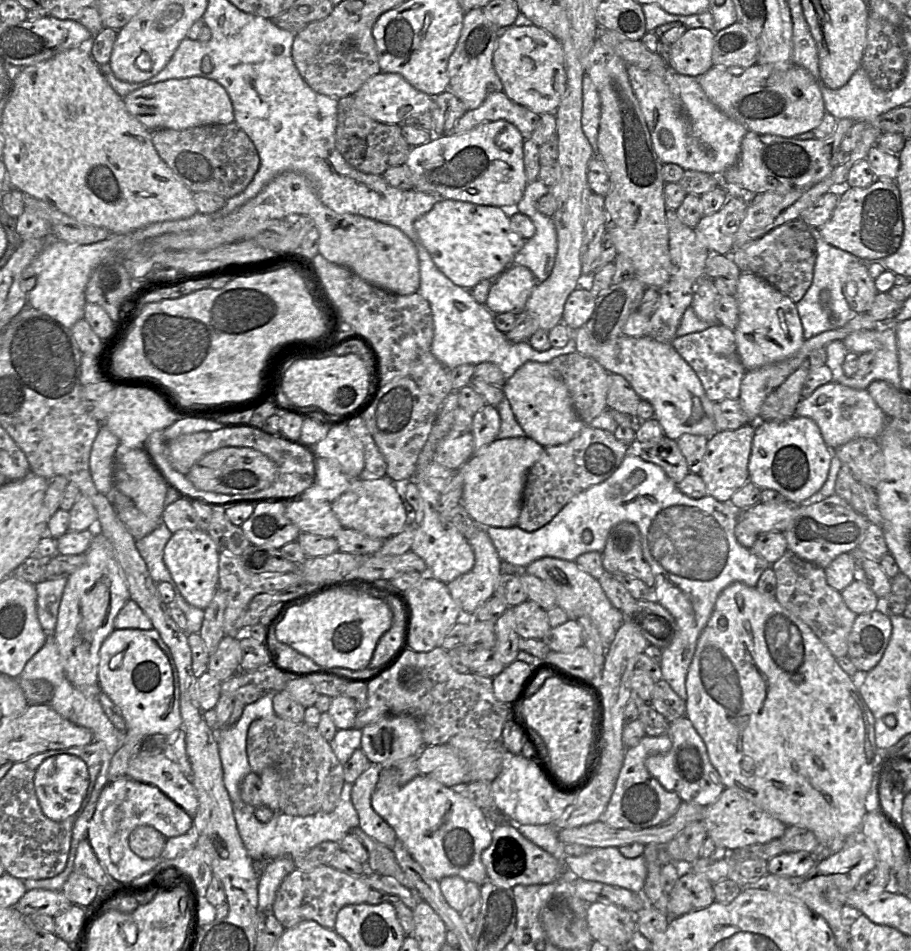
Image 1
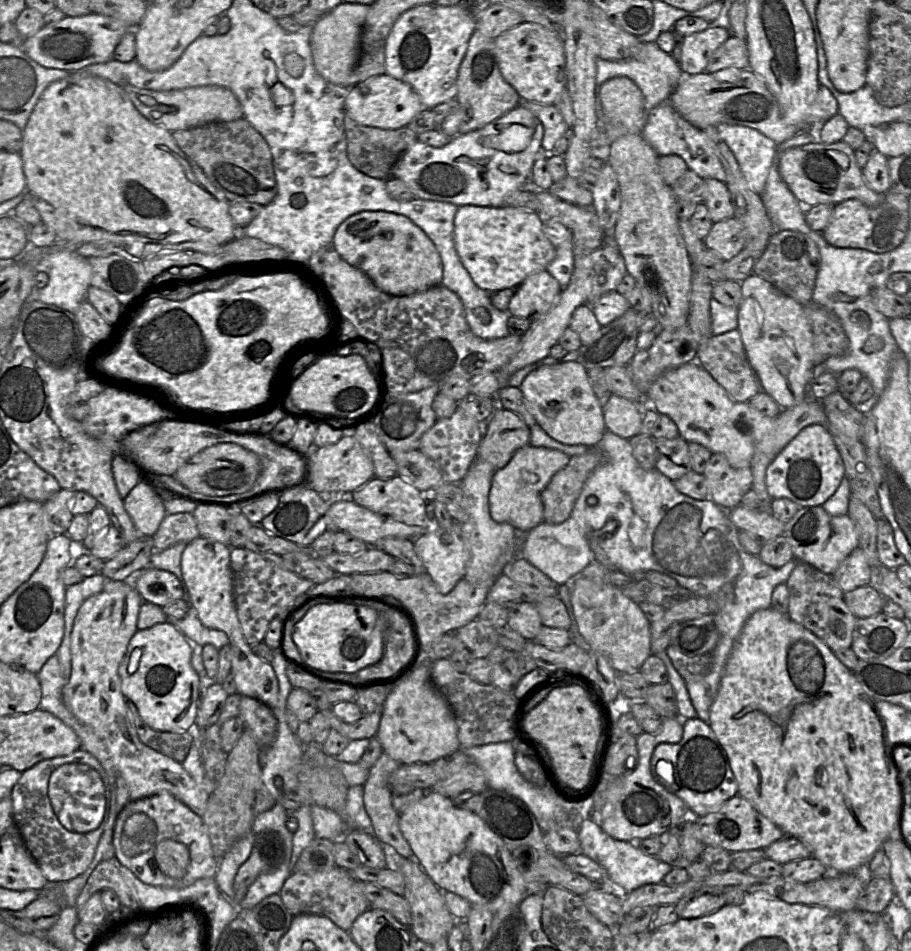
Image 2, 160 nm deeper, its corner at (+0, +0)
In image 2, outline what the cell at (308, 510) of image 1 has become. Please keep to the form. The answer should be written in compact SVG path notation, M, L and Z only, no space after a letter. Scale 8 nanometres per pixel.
M344 497L330 504L325 513L327 529L348 533L369 546L386 537L415 540L428 532L422 526L407 525L389 516L381 515Z

